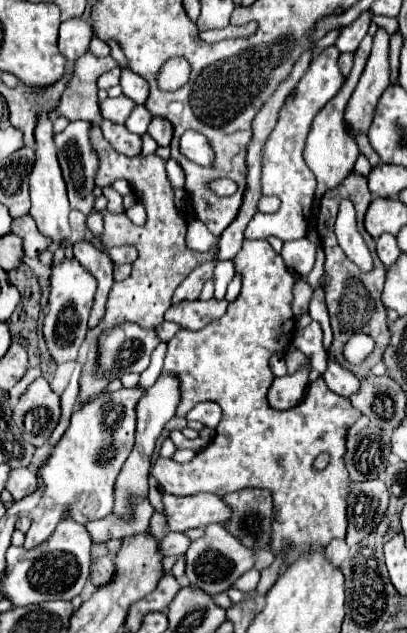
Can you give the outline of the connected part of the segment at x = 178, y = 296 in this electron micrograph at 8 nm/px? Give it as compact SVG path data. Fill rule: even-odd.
M205 262L201 266L197 266L189 278L175 290L173 294L173 304L181 304L185 300L197 300L199 294L201 294L201 288L203 284L213 276L213 268L215 268L215 262Z

